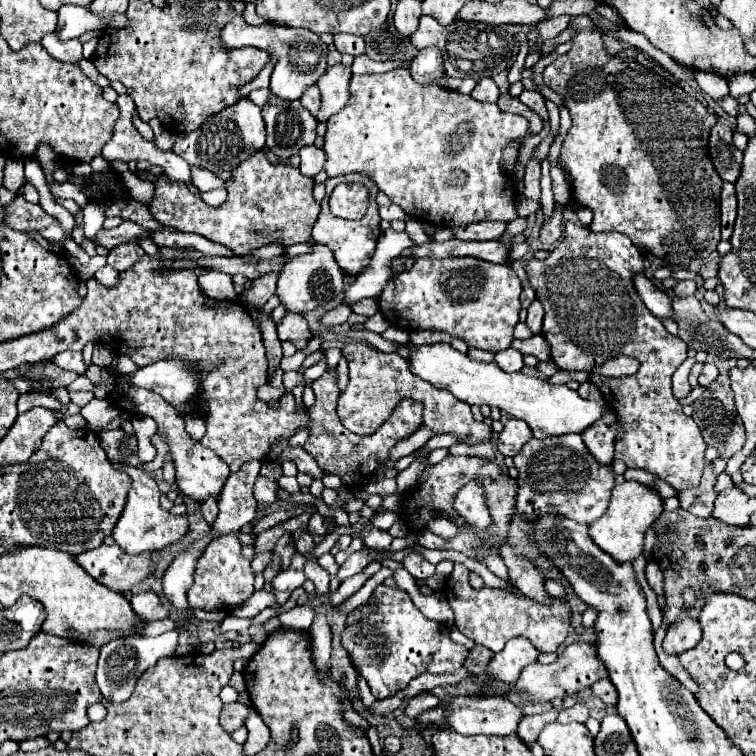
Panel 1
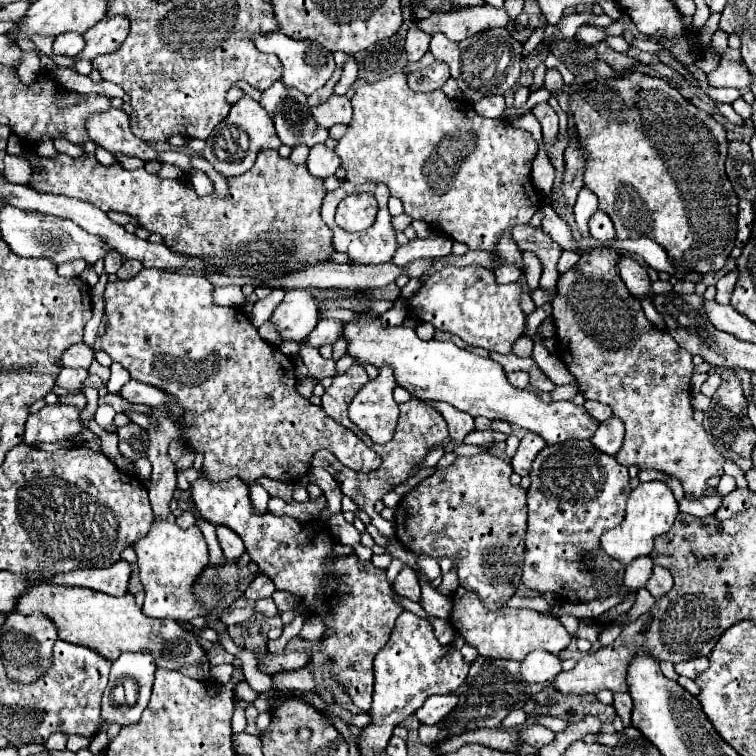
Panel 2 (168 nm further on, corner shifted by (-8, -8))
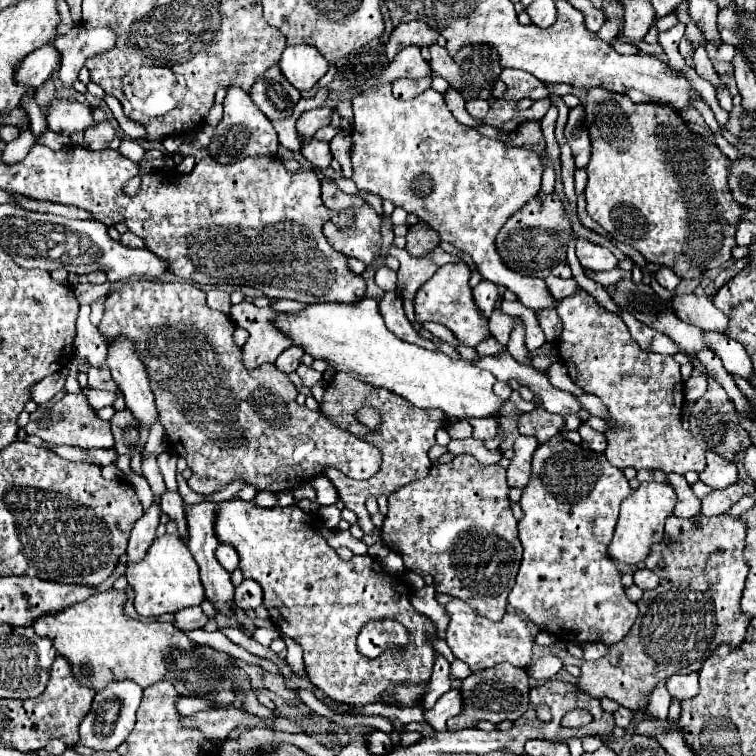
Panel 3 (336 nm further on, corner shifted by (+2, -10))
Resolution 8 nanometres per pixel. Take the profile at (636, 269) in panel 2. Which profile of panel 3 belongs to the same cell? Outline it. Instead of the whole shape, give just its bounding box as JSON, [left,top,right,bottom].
[576,238,618,272]

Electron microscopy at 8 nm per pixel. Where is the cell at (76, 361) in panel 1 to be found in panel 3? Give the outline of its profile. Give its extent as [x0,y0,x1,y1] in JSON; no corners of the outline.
[32,372,66,404]

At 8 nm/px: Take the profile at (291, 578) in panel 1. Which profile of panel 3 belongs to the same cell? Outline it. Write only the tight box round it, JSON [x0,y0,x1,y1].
[214,498,436,706]

